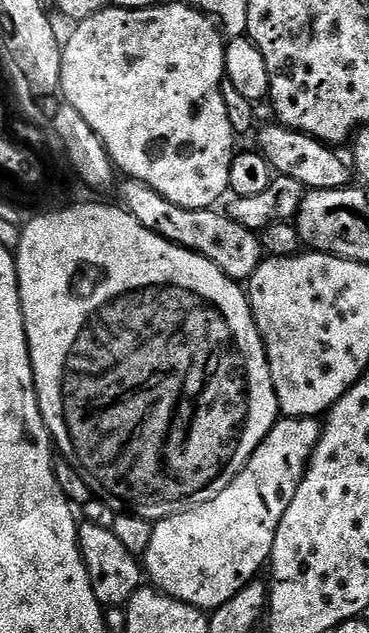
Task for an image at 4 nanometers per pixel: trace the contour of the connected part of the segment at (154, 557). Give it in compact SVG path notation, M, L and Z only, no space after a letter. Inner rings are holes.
M282 417L271 428L271 432L255 448L255 452L247 460L247 464L211 500L193 510L185 510L181 514L172 514L170 518L162 518L151 532L151 548L147 548L143 559L143 570L154 587L163 594L169 594L180 602L191 604L196 610L212 612L217 610L231 596L254 581L261 569L266 569L267 563L273 557L275 532L279 532L279 524L291 508L291 500L295 500L295 492L299 492L299 484L305 478L305 469L309 466L317 441L321 439L322 423L317 418L287 418Z

